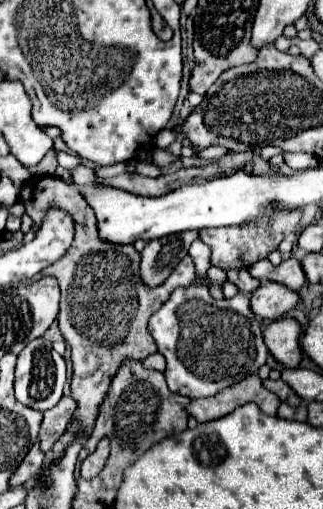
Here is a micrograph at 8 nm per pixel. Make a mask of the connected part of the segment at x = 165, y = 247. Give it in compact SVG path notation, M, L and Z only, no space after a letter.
M184 231L176 233L172 237L164 237L160 241L150 241L146 243L140 261L140 279L148 287L160 287L166 279L168 273L188 255L190 243L198 237L198 231Z

